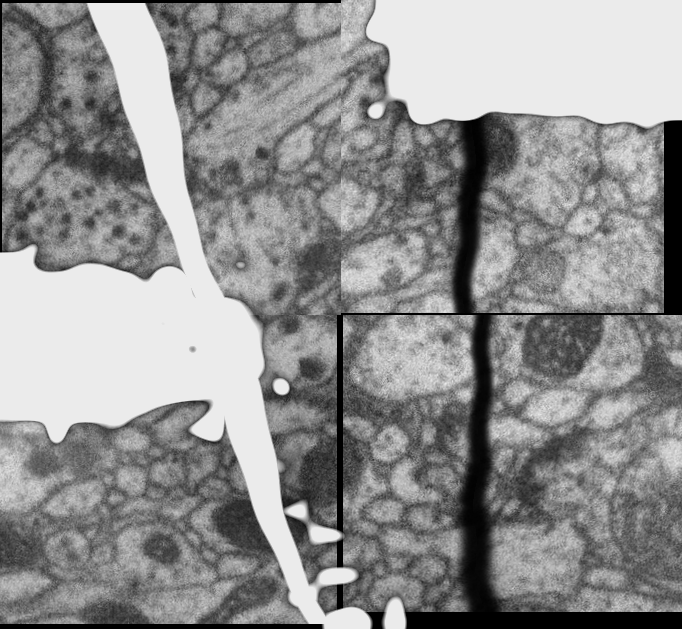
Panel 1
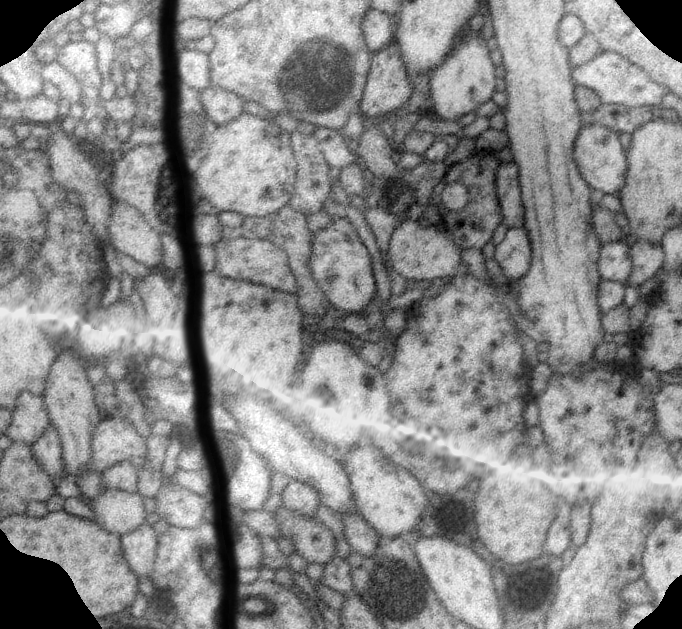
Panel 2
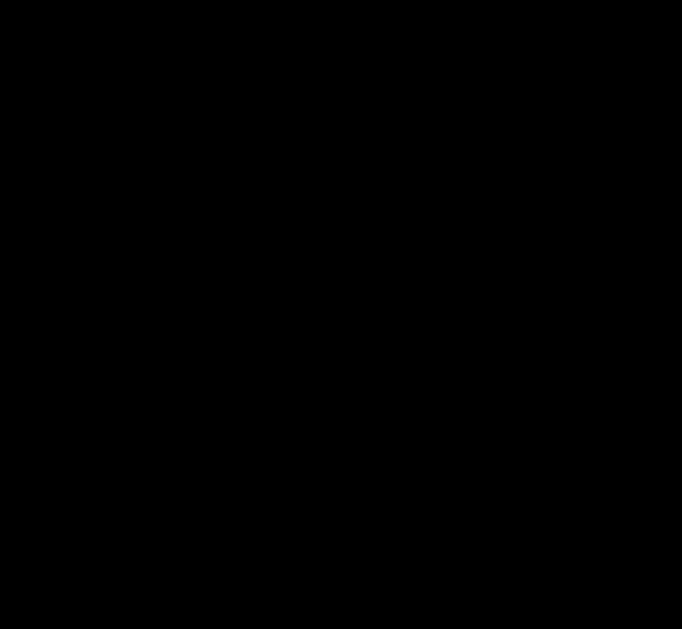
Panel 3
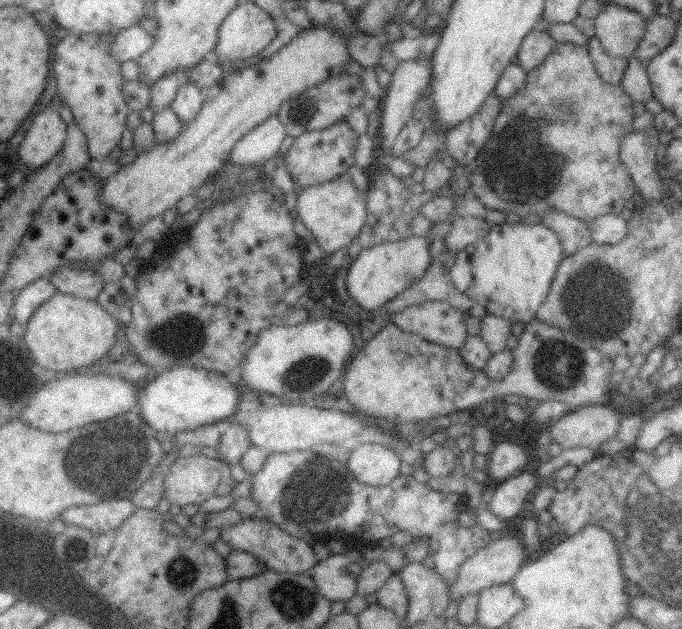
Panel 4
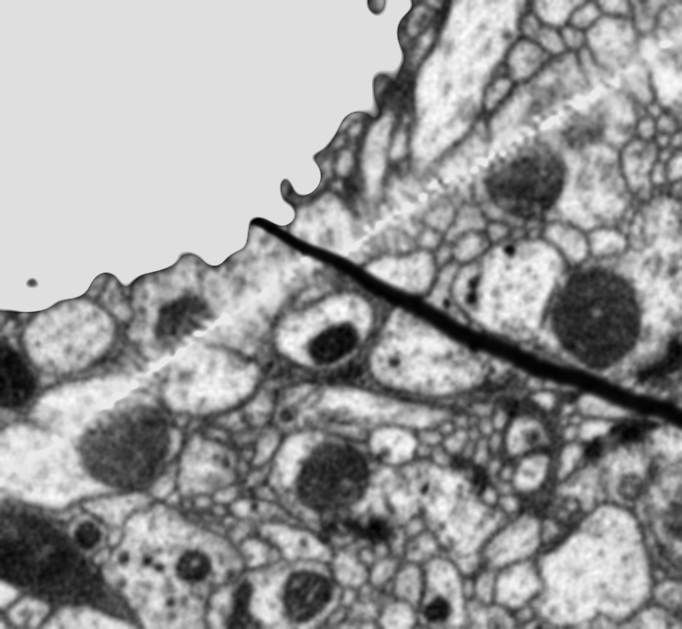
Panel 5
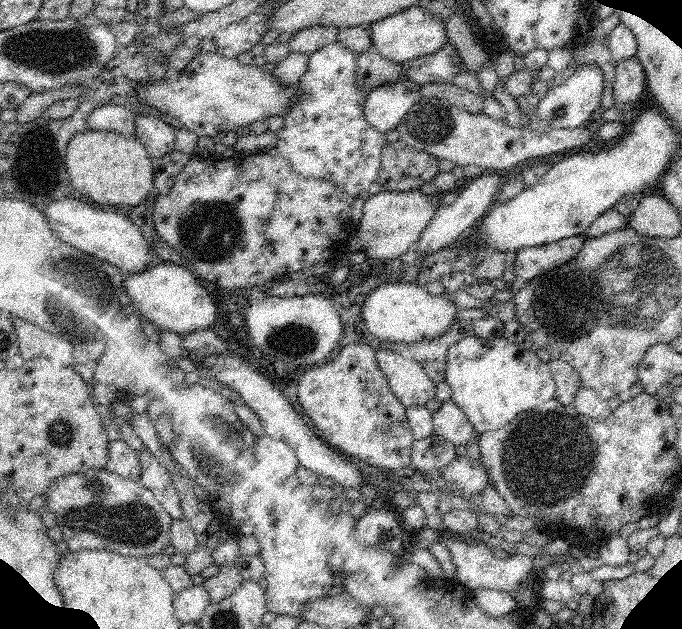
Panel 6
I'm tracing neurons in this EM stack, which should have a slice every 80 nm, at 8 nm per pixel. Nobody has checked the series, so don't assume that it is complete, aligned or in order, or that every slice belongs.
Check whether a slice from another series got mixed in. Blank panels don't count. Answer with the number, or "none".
none

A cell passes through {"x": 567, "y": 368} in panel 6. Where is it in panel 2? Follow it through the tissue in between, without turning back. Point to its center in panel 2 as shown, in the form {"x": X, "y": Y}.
{"x": 222, "y": 107}

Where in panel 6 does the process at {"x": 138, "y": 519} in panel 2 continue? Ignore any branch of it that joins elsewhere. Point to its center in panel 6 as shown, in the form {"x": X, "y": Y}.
{"x": 190, "y": 608}

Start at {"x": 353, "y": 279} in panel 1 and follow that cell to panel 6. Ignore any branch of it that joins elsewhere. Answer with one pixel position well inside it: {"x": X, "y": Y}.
{"x": 408, "y": 314}

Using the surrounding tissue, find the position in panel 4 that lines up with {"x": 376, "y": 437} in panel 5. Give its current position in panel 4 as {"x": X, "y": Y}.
{"x": 361, "y": 458}

